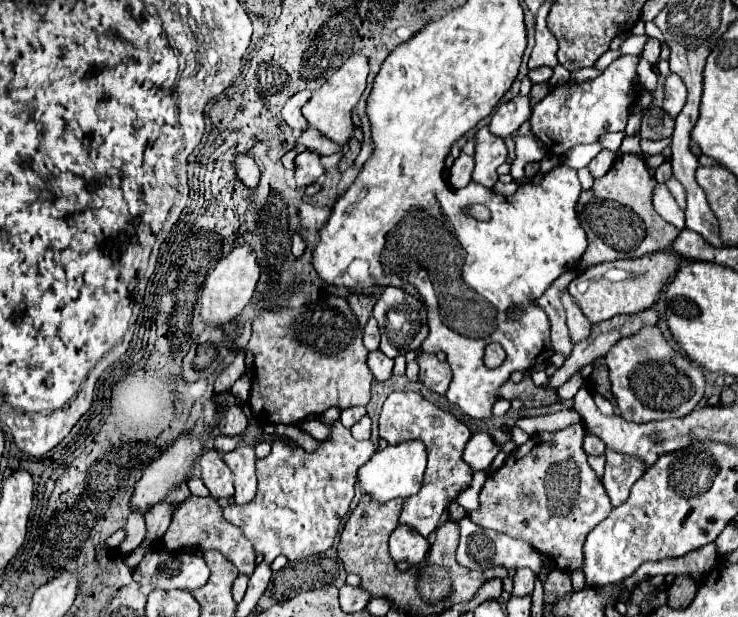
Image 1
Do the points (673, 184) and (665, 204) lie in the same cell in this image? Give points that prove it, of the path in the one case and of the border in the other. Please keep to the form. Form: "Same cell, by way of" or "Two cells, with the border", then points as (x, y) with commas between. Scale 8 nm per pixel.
Two cells, with the border (666, 183), (666, 186), (670, 189), (672, 196), (674, 196), (676, 202), (678, 202), (678, 204), (680, 205), (680, 208), (685, 209)

